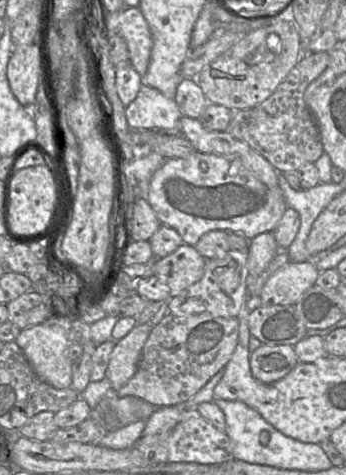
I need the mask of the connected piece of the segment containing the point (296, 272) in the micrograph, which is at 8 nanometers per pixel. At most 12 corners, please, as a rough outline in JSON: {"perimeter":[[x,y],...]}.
{"perimeter":[[288,262],[264,284],[261,305],[295,306],[315,285],[314,262]]}

